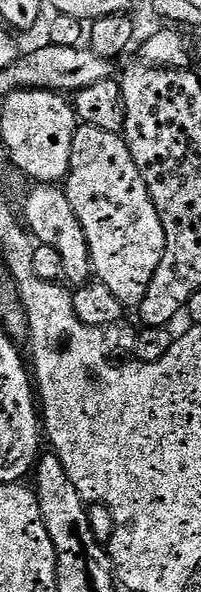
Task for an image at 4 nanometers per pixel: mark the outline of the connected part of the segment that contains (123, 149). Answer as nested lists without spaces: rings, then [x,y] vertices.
[[[84,124],[83,126],[77,127],[72,134],[72,157],[70,158],[68,174],[63,181],[62,187],[66,194],[66,198],[70,202],[70,206],[74,210],[74,214],[78,218],[78,222],[84,231],[84,238],[88,243],[88,259],[92,262],[92,271],[95,279],[100,281],[101,284],[106,285],[106,287],[108,287],[121,302],[128,302],[128,300],[138,302],[145,294],[147,286],[149,282],[152,281],[152,276],[156,272],[156,267],[158,266],[162,251],[162,225],[158,220],[158,214],[151,201],[151,196],[147,193],[146,182],[142,178],[142,174],[138,170],[138,166],[130,154],[128,143],[124,141],[123,135],[121,135],[120,132],[107,132],[101,128],[95,128],[92,124]]]

